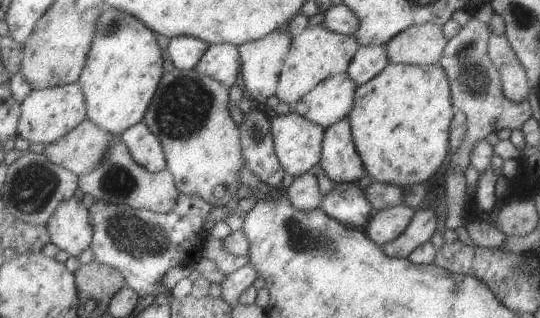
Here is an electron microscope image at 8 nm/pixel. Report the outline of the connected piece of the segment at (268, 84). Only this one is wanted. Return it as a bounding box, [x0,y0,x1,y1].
[240,30,293,108]

